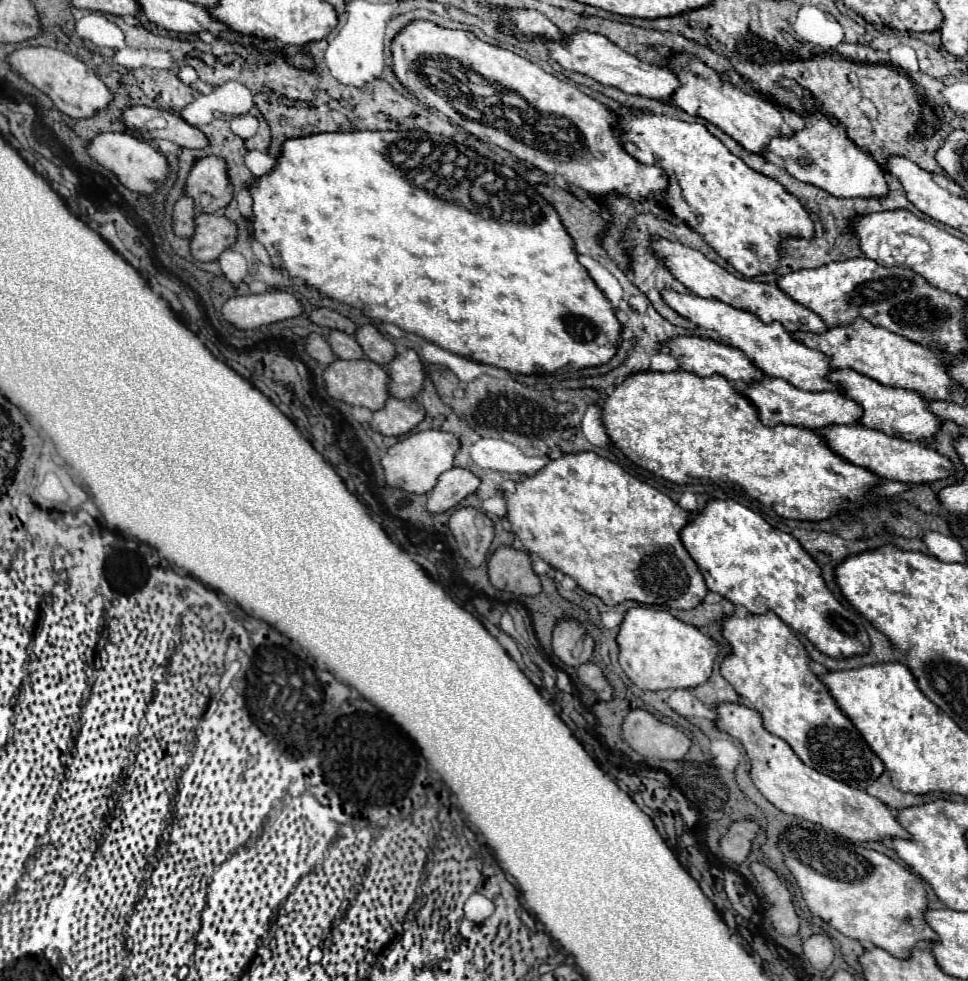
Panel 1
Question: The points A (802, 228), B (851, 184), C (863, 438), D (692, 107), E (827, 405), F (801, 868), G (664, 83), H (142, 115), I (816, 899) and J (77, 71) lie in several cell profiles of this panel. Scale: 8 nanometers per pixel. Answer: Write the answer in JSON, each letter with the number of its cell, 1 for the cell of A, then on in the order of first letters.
{"A":1,"B":2,"C":3,"D":4,"E":5,"F":6,"G":7,"H":8,"I":6,"J":9}

